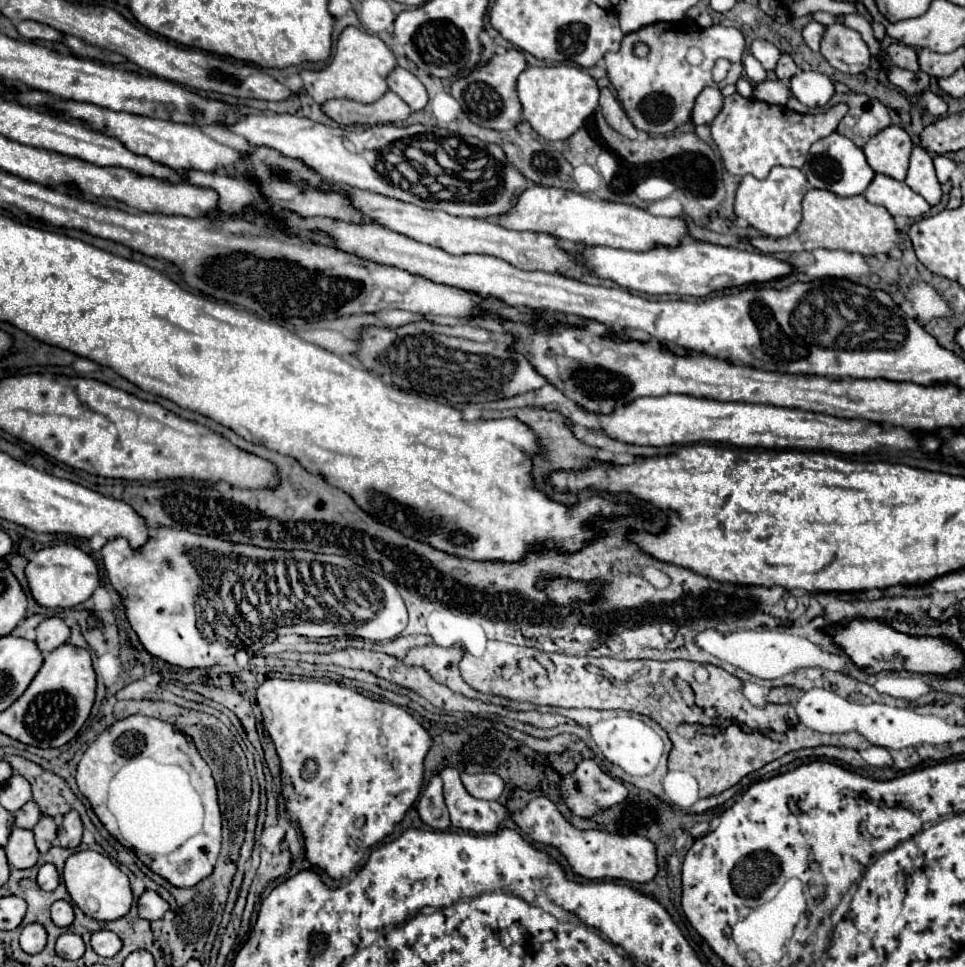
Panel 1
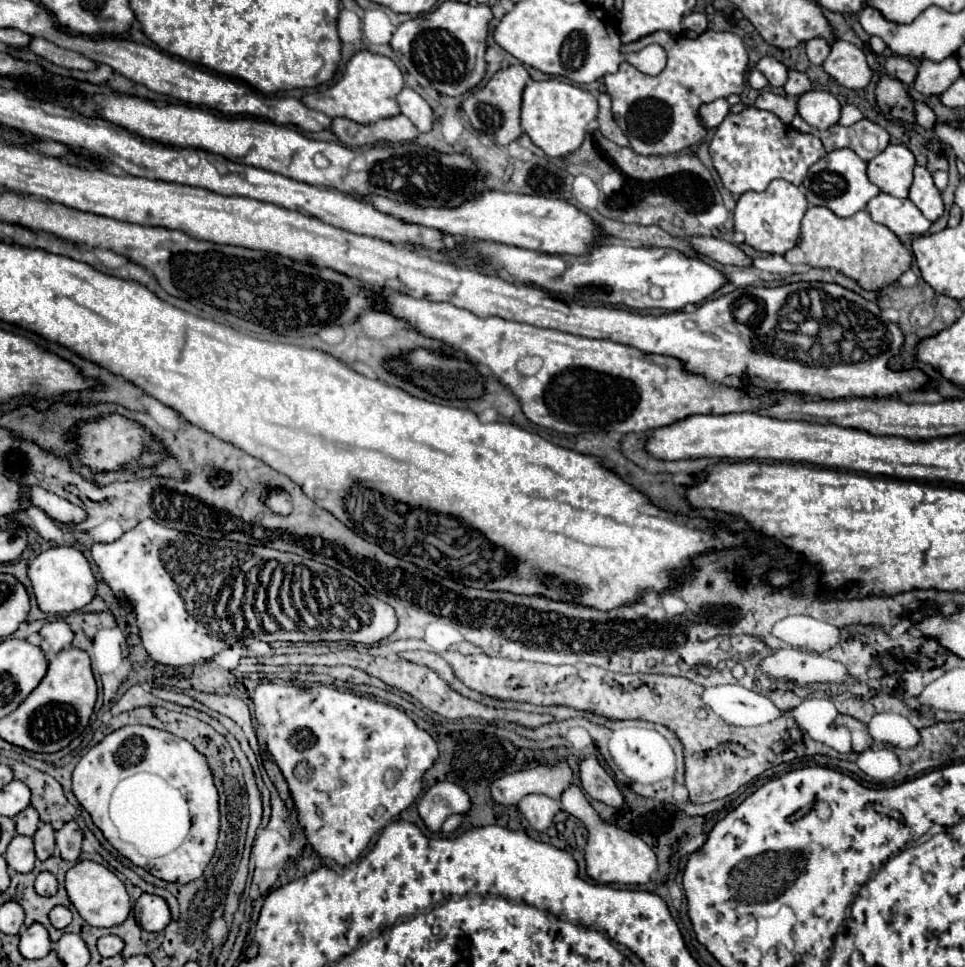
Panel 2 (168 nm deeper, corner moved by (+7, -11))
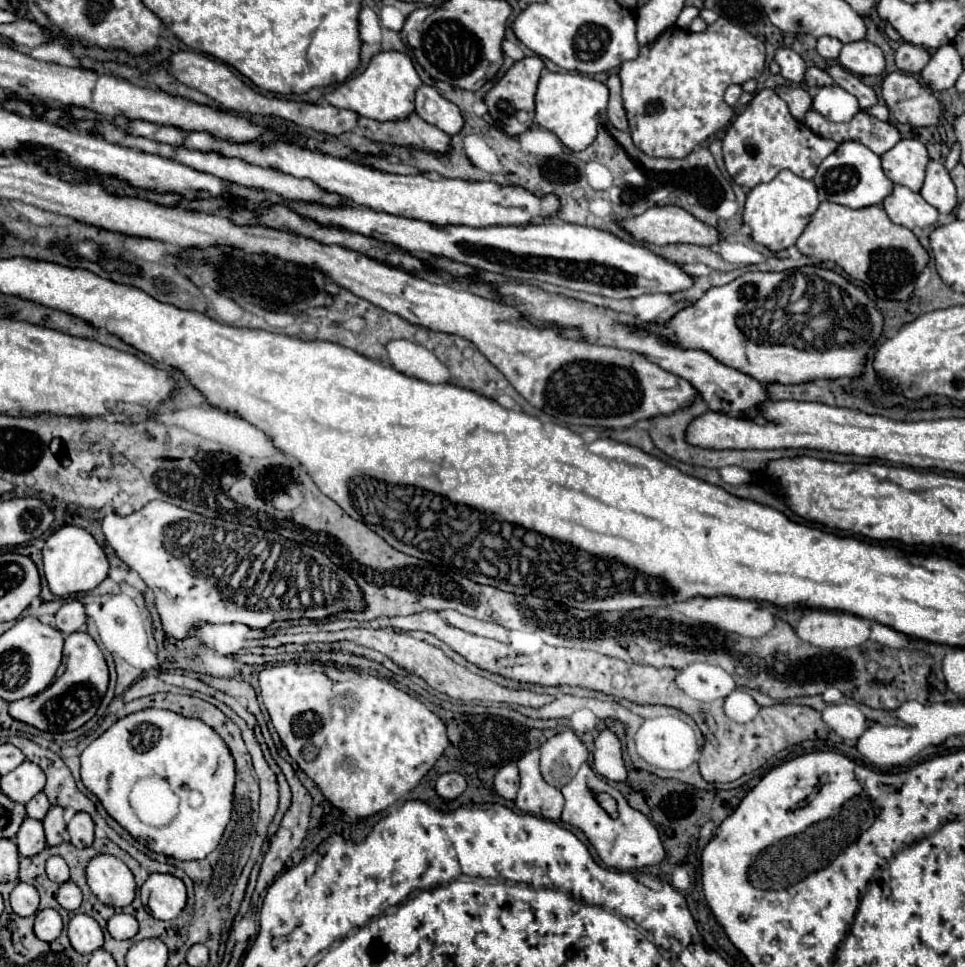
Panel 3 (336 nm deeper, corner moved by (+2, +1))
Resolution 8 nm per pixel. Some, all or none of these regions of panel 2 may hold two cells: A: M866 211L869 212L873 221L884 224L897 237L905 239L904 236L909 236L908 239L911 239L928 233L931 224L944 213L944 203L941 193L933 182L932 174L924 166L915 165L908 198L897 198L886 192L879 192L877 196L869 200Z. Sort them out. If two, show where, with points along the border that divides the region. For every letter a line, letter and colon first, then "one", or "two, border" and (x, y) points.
A: two, border (908, 197), (919, 210), (932, 222)

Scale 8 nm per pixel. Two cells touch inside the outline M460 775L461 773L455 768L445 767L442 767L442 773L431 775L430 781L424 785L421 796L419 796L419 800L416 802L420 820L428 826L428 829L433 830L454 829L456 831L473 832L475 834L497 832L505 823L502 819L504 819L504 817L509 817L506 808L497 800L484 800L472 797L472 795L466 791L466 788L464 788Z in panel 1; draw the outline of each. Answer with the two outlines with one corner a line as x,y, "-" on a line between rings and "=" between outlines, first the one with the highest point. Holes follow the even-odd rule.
442,767
444,800
446,808
449,811
451,829
473,832
475,834
497,832
505,823
502,819
509,817
506,808
497,800
484,800
472,797
472,795
466,791
466,788
464,788
460,775
461,773
455,768
=
442,773
431,775
431,779
416,802
420,820
433,830
449,830
451,822
444,800

